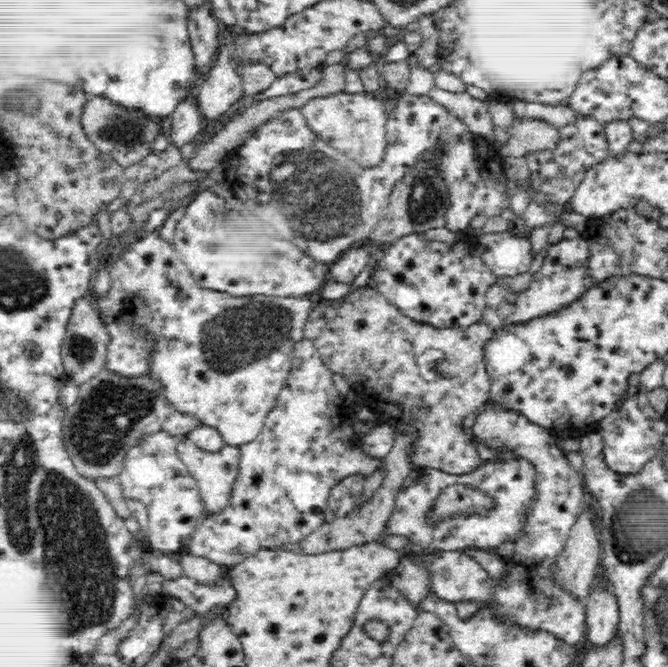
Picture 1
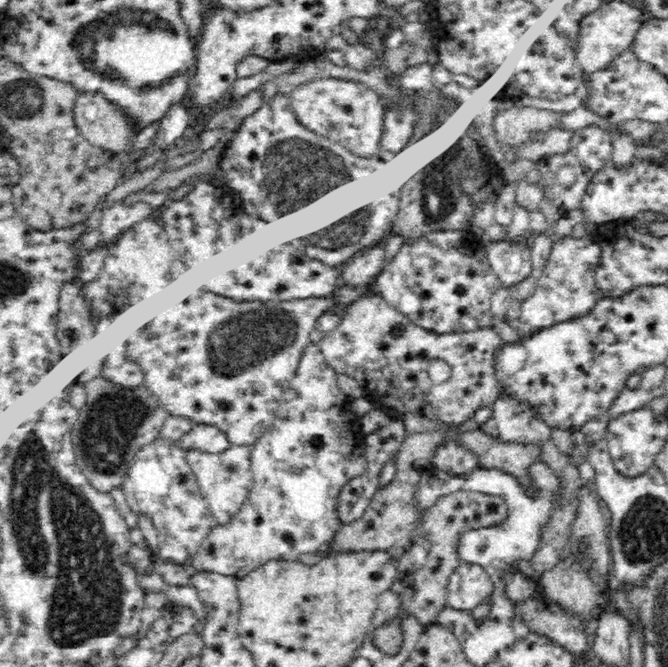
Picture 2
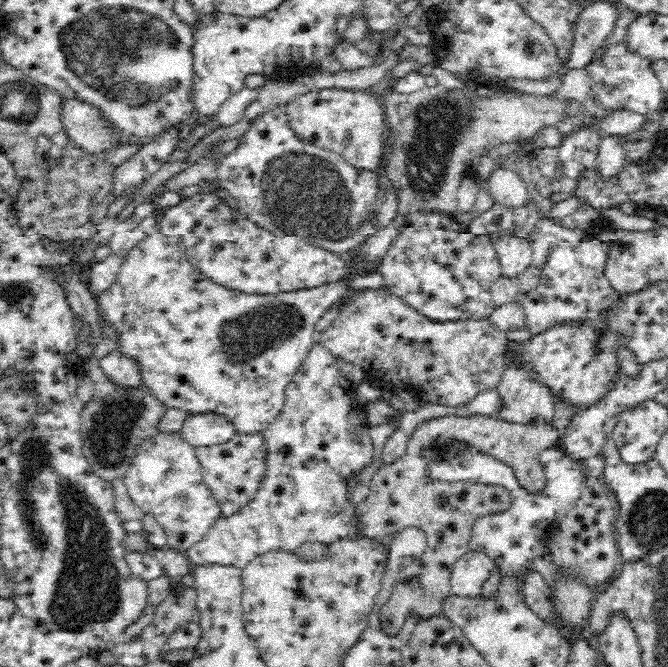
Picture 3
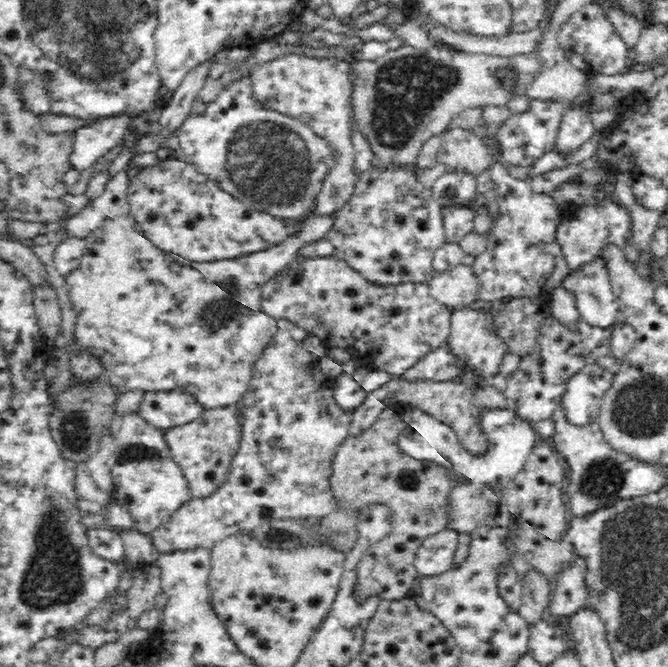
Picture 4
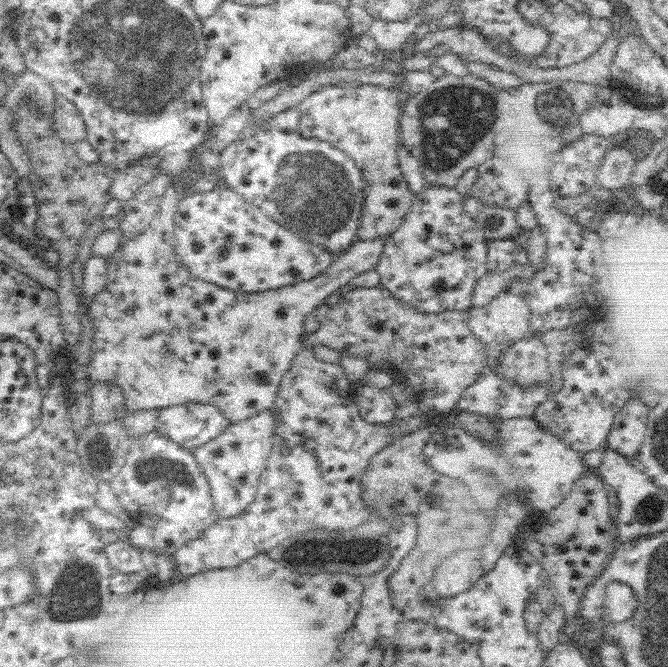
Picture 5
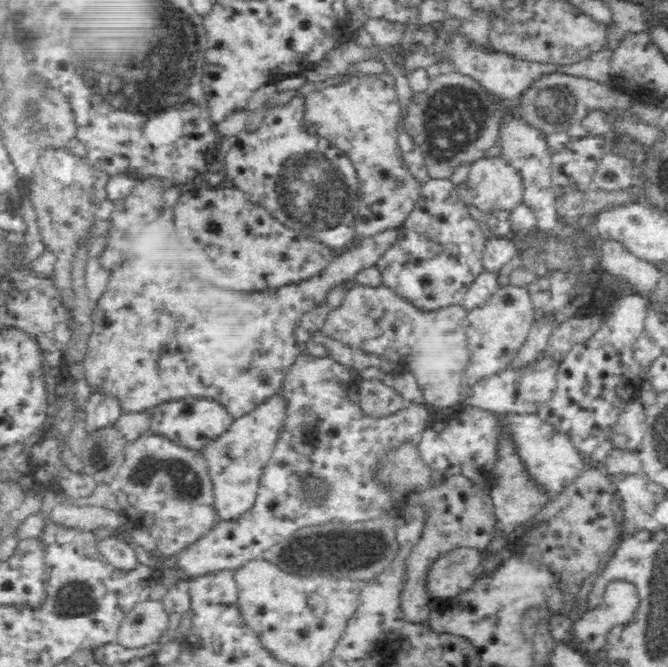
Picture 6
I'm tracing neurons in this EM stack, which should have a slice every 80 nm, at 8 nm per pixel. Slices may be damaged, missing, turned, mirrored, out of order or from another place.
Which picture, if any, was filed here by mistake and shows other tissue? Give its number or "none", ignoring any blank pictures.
none

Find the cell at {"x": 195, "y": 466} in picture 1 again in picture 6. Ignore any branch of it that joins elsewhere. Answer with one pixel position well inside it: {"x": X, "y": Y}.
{"x": 235, "y": 462}

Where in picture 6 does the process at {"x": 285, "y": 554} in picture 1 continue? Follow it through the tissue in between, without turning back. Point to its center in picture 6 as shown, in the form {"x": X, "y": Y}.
{"x": 302, "y": 619}

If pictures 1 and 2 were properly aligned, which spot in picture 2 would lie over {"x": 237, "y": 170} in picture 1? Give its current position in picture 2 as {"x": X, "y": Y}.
{"x": 229, "y": 159}

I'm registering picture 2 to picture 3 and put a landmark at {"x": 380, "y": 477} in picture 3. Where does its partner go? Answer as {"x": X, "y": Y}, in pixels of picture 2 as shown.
{"x": 377, "y": 486}

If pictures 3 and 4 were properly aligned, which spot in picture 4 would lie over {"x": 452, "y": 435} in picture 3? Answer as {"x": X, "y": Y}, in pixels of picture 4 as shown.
{"x": 398, "y": 402}

